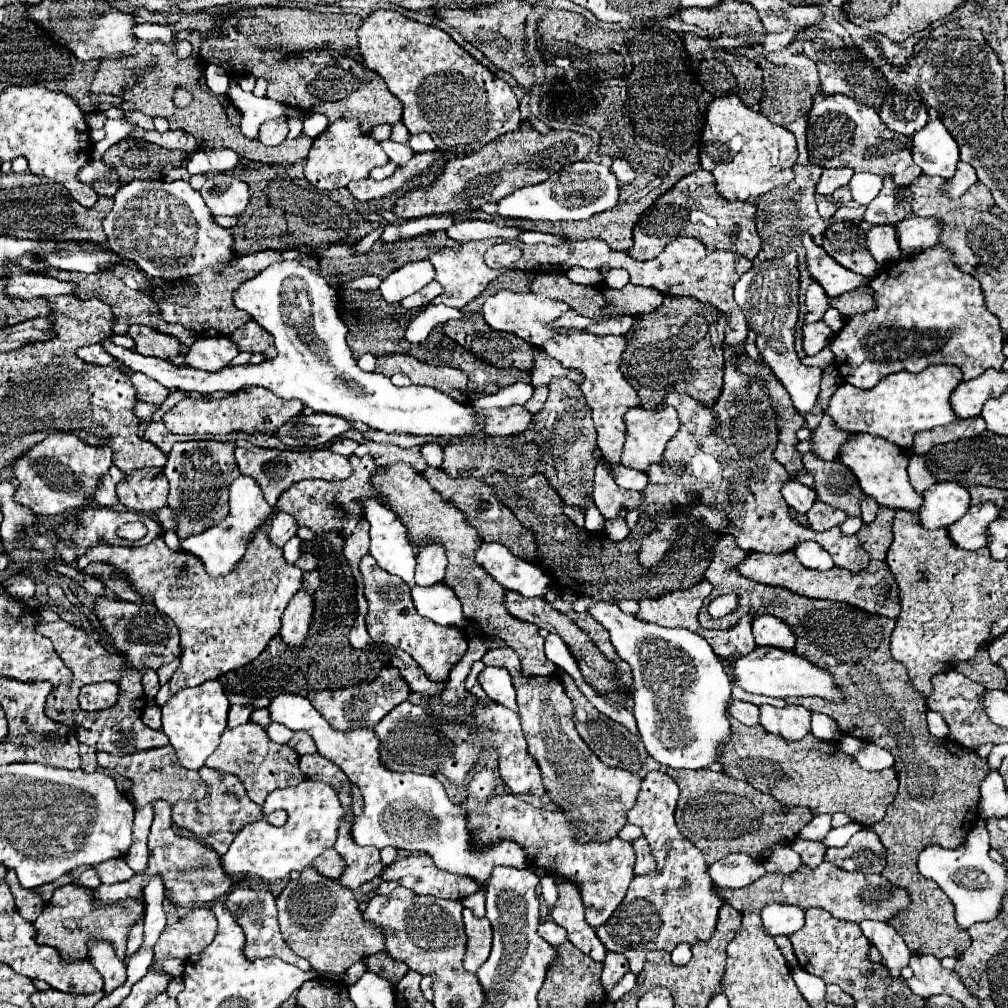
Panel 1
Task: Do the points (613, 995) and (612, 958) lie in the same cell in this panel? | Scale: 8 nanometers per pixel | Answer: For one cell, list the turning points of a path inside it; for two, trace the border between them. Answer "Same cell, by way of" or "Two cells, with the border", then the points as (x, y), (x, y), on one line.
Two cells, with the border (606, 994), (609, 993), (611, 989), (613, 989), (613, 987), (617, 985), (617, 983), (619, 983), (621, 978), (629, 970)

